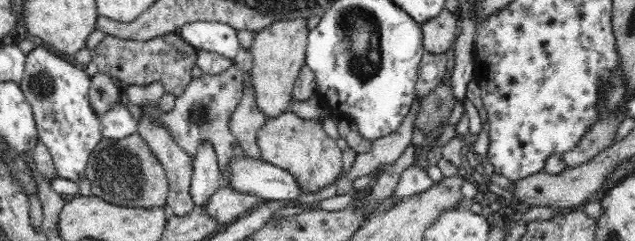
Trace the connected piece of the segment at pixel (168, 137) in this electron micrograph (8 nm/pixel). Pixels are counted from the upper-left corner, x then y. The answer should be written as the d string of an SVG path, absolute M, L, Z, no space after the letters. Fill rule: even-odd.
M141 103L139 106L139 119L137 119L136 132L147 142L151 151L158 157L161 165L167 172L169 180L169 193L166 199L166 209L174 216L183 216L194 209L193 198L190 194L190 183L192 179L192 157L174 140L172 133L162 123L160 117L166 112L160 108L158 103Z

